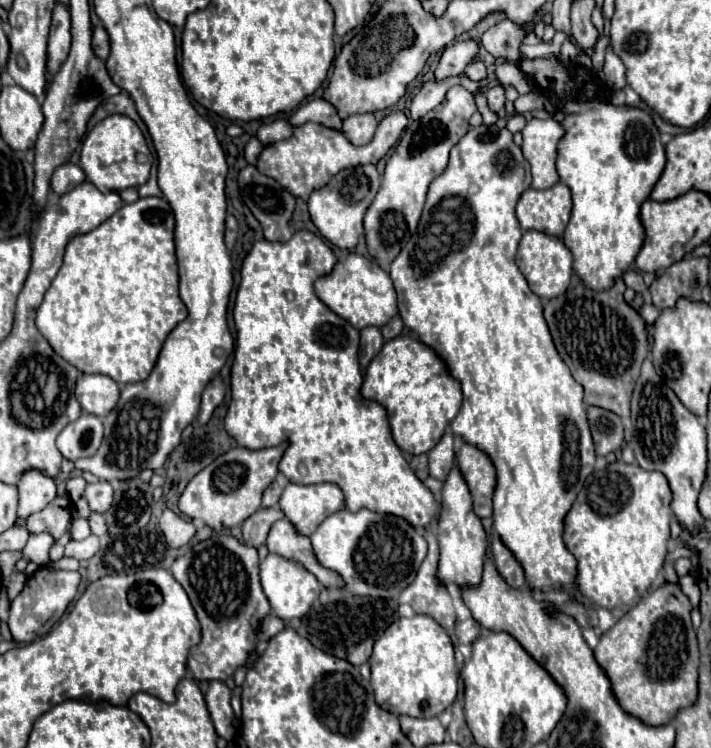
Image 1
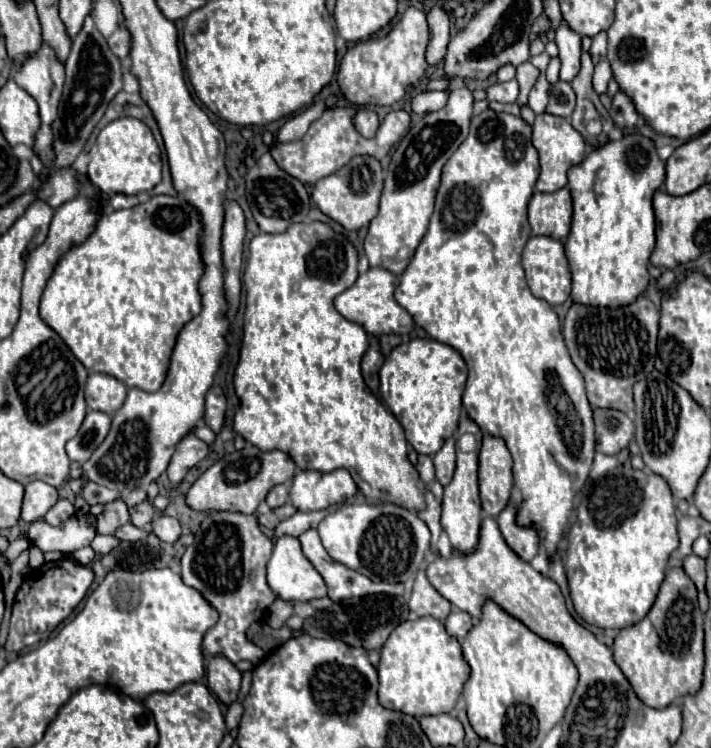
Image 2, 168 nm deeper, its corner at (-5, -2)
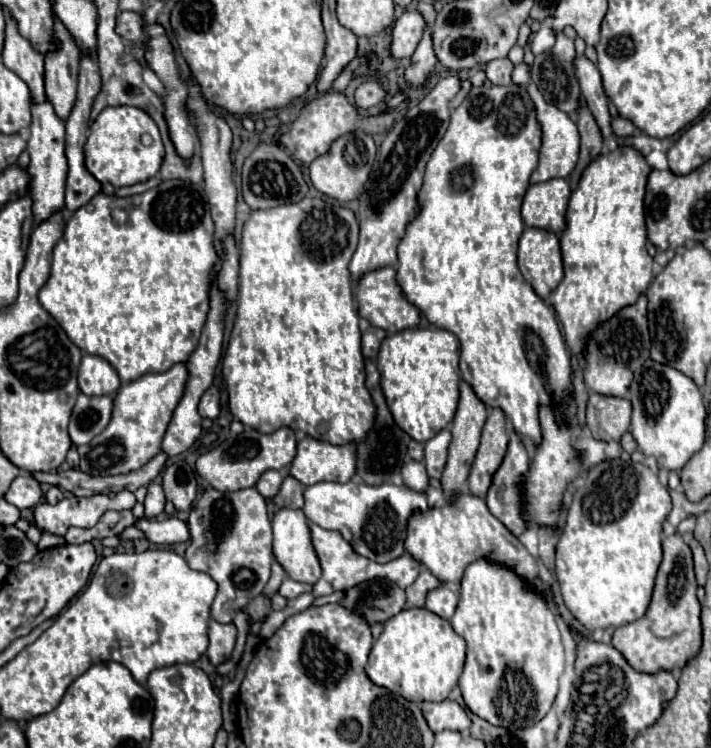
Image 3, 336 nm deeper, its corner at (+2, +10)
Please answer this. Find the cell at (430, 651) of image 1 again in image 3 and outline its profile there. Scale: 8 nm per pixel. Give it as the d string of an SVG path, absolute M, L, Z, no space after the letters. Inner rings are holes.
M408 608L384 624L380 638L370 650L366 674L374 684L410 702L442 702L458 684L464 668L464 652L466 644L448 620L434 616L426 608Z

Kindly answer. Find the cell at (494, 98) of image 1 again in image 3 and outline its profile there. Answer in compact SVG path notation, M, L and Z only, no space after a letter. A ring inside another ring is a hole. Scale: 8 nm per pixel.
M500 58L500 60L492 60L484 66L486 78L494 84L494 86L506 86L510 84L510 74L512 74L514 66L508 58Z

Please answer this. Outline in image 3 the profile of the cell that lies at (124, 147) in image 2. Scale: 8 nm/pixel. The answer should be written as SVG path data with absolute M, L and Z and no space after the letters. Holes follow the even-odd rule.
M134 106L104 108L90 126L90 134L84 146L86 168L98 182L110 182L112 186L130 186L146 182L156 176L164 160L164 146L154 120Z

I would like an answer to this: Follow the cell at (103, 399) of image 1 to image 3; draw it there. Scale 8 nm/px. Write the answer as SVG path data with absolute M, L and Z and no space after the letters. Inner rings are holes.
M86 354L78 372L78 386L86 396L110 396L120 388L120 376L104 358Z

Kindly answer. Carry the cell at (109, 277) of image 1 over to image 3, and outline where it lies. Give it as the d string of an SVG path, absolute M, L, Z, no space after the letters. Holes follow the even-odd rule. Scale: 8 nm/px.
M168 180L168 182L158 184L156 188L144 192L144 194L136 194L136 196L128 196L128 198L116 198L116 196L96 196L96 198L104 204L94 206L90 202L90 204L78 208L68 218L68 222L64 224L64 234L58 240L58 244L54 246L54 252L52 252L50 276L38 292L38 300L46 308L46 312L50 312L54 316L54 320L58 320L58 324L64 328L64 332L70 336L70 340L82 352L96 354L96 356L102 356L104 360L108 360L116 368L116 372L120 374L122 382L132 382L132 380L136 380L136 378L140 378L142 374L148 374L148 372L166 372L176 362L186 362L188 360L188 356L192 354L192 350L198 344L200 330L202 330L202 324L204 324L204 318L198 318L198 310L206 302L208 288L210 288L210 268L216 262L216 252L214 252L214 246L212 246L214 222L210 218L210 208L208 208L204 190L196 184L190 184L190 182Z

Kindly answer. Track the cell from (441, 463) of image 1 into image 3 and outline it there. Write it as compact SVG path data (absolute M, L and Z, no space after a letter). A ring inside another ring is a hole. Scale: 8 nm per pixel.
M450 430L438 432L432 440L424 446L424 464L428 470L428 476L440 478L444 472L446 456L448 456L448 444L450 444Z

